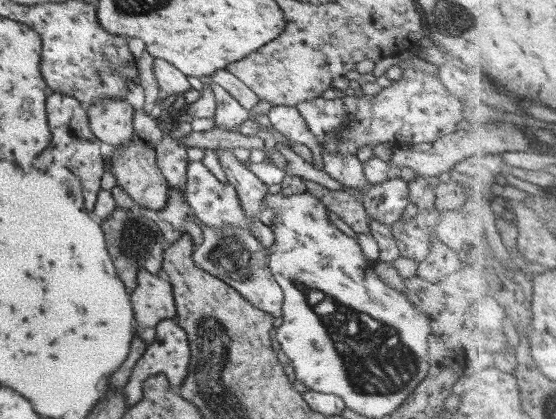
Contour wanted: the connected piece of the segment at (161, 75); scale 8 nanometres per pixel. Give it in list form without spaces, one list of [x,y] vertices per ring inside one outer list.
[[[156,58],[154,60],[153,70],[161,91],[156,100],[157,107],[160,106],[161,101],[168,95],[177,95],[192,89],[187,75],[183,74],[183,72],[166,60]]]

